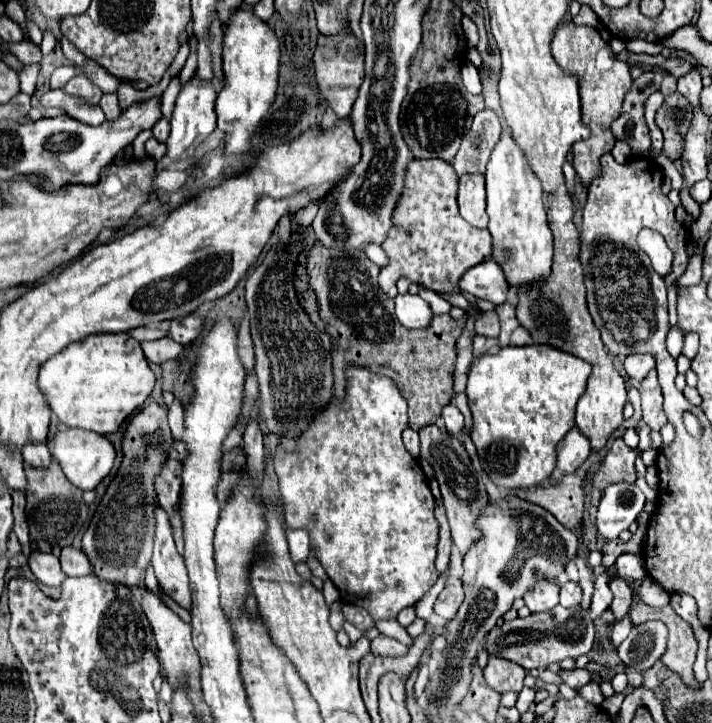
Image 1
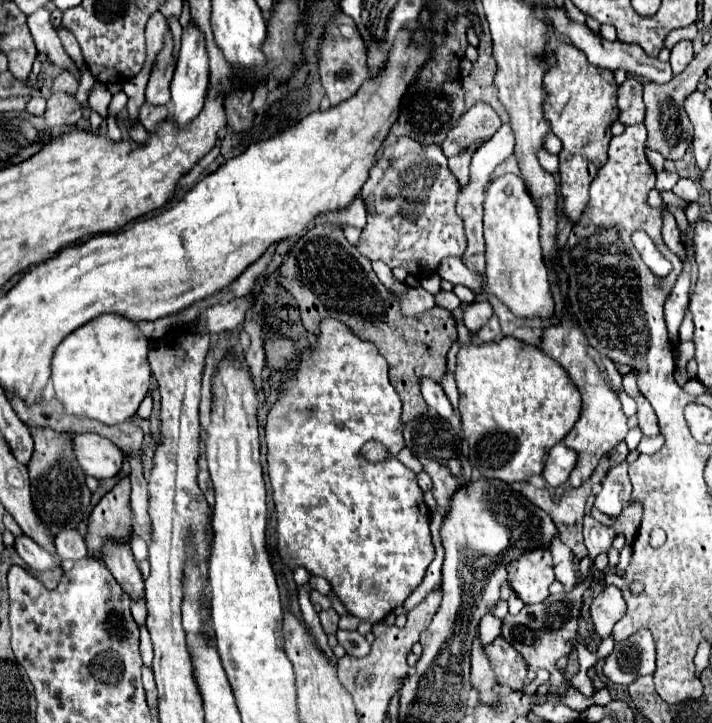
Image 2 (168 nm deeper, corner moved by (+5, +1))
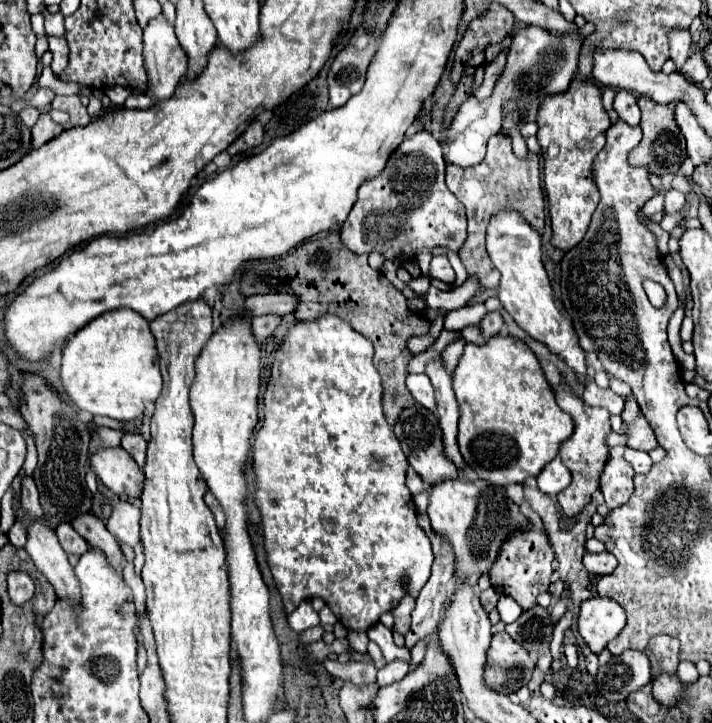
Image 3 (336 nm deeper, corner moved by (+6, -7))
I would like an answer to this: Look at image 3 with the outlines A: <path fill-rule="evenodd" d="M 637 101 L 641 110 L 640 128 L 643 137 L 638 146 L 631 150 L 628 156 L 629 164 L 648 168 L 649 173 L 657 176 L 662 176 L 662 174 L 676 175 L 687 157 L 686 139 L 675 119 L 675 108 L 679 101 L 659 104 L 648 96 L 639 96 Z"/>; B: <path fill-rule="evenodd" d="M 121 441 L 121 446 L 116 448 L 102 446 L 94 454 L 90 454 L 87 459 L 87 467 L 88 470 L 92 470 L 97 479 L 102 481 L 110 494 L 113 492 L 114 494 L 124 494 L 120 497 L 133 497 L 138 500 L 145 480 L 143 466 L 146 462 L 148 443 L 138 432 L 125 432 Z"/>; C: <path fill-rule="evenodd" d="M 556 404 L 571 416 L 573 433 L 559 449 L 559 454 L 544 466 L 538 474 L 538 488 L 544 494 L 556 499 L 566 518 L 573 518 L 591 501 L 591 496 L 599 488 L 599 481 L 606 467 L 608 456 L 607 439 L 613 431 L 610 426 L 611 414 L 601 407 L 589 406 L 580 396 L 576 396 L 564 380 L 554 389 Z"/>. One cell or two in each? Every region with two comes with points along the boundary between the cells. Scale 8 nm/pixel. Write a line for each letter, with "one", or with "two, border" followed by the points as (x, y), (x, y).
A: one
B: two, border (121, 446), (131, 458), (142, 469)
C: two, border (558, 456), (571, 474), (571, 480), (556, 498)

